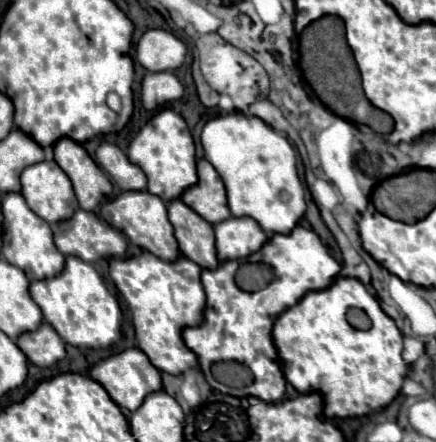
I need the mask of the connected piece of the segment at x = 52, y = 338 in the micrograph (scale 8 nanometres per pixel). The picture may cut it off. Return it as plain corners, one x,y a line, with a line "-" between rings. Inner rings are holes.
41,322
41,326
37,330
21,334
17,338
17,346
23,350
23,354
27,354
29,362
33,362
35,366
41,366
41,368
47,368
47,366
59,362
61,358
65,358
63,340
45,322

